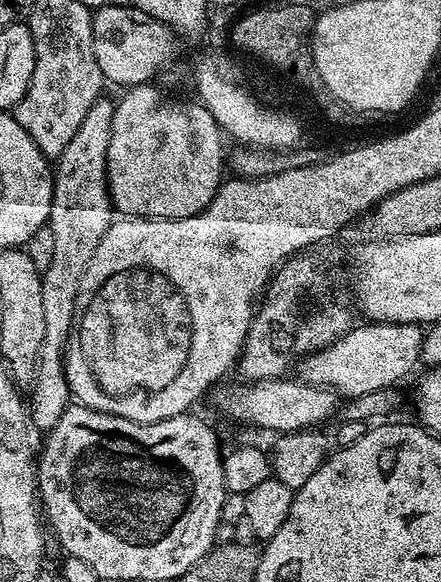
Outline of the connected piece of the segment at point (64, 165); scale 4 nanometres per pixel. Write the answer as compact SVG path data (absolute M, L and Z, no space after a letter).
M102 96L88 110L78 133L55 160L52 208L47 225L54 235L54 257L41 275L45 330L29 397L30 423L42 432L48 432L55 426L71 402L65 372L65 351L73 328L79 282L100 239L117 218L106 170L107 150L110 148L110 134L115 120L114 101Z

